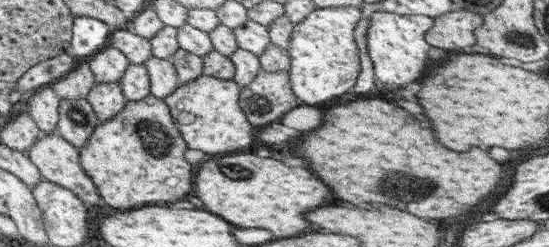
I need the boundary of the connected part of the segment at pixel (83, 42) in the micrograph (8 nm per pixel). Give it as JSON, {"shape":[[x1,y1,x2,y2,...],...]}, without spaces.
{"shape":[[74,17,71,46,74,58,87,61,98,50,110,43,113,28,93,17]]}

